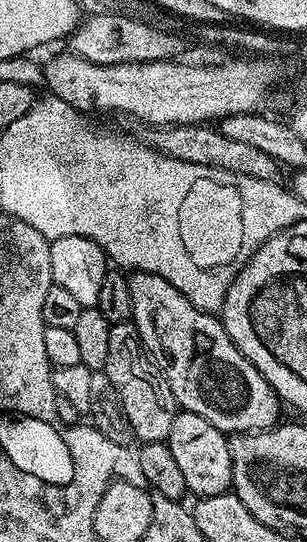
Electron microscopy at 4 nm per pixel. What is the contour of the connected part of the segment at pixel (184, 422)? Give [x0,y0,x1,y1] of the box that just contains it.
[166,410,232,496]

